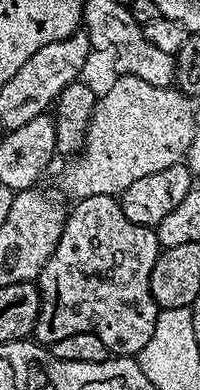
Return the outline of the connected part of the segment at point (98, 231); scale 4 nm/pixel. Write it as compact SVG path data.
M92 195L81 198L75 205L78 206L74 210L69 210L56 251L44 263L36 282L40 303L33 340L48 347L68 335L94 333L111 355L134 357L152 339L152 331L156 331L159 307L152 299L150 280L160 252L158 234L151 226L132 223L124 215L117 196Z

